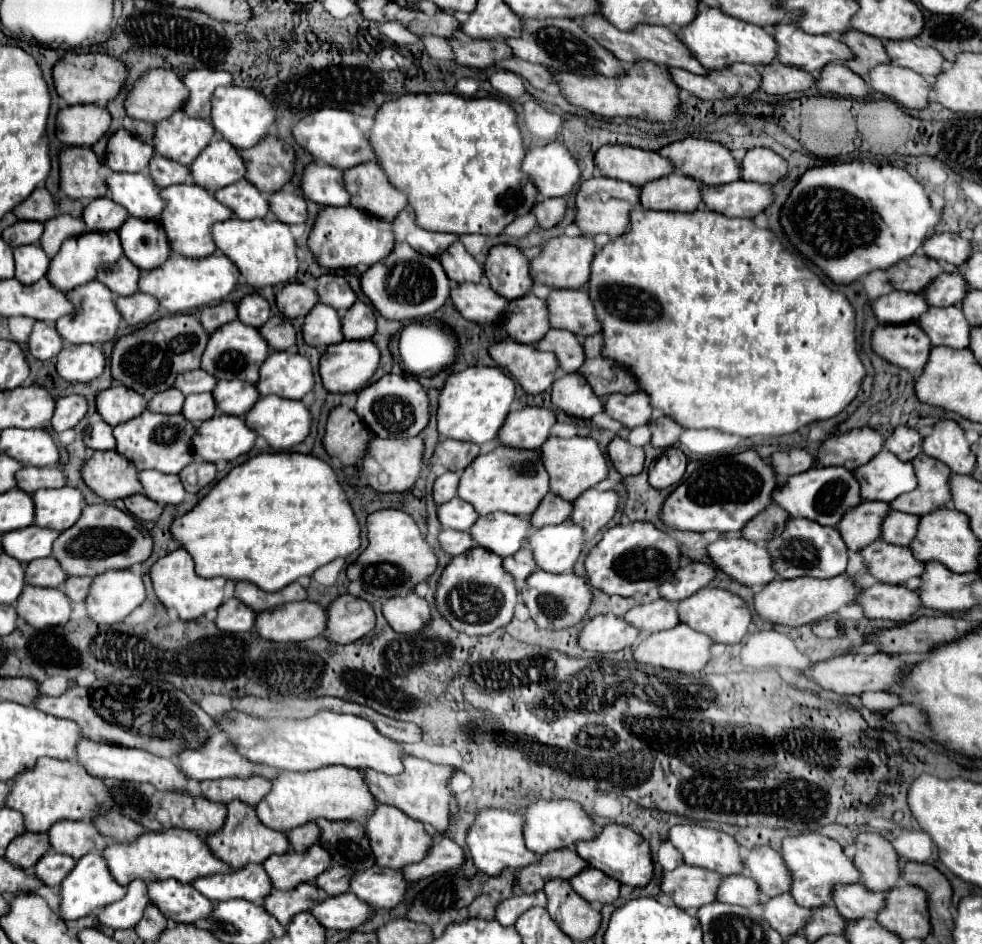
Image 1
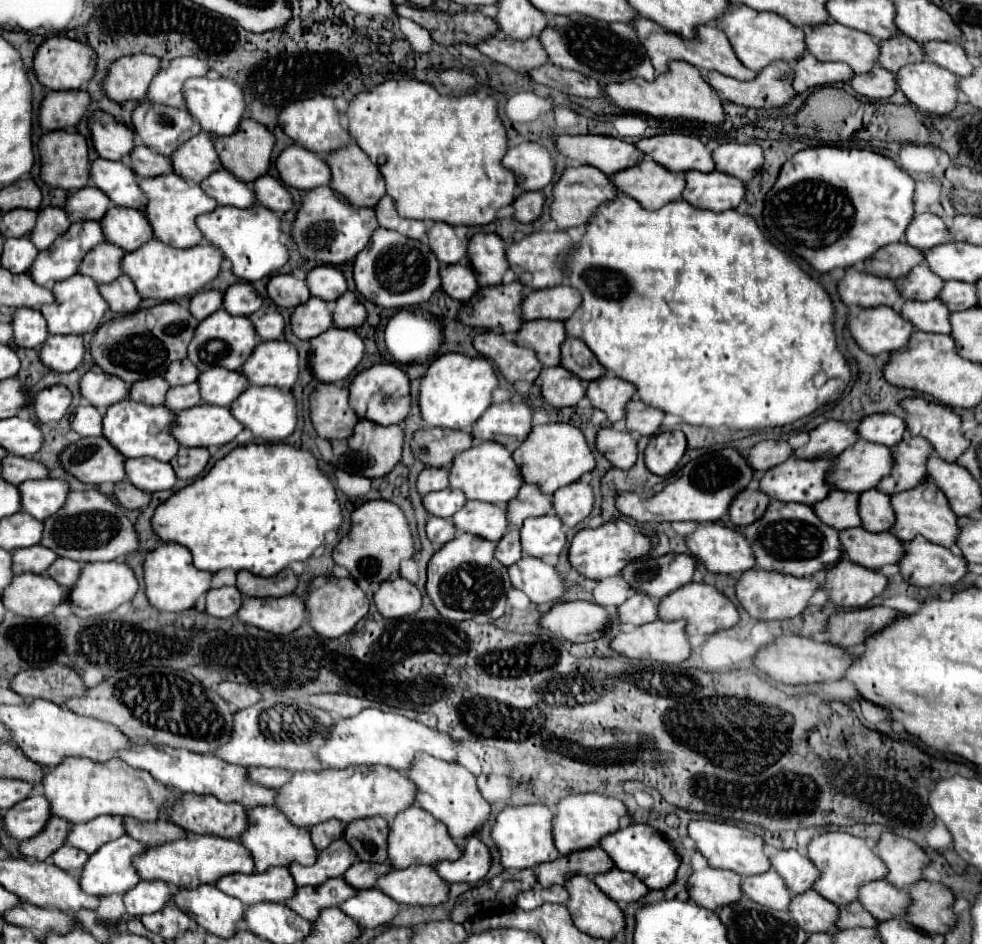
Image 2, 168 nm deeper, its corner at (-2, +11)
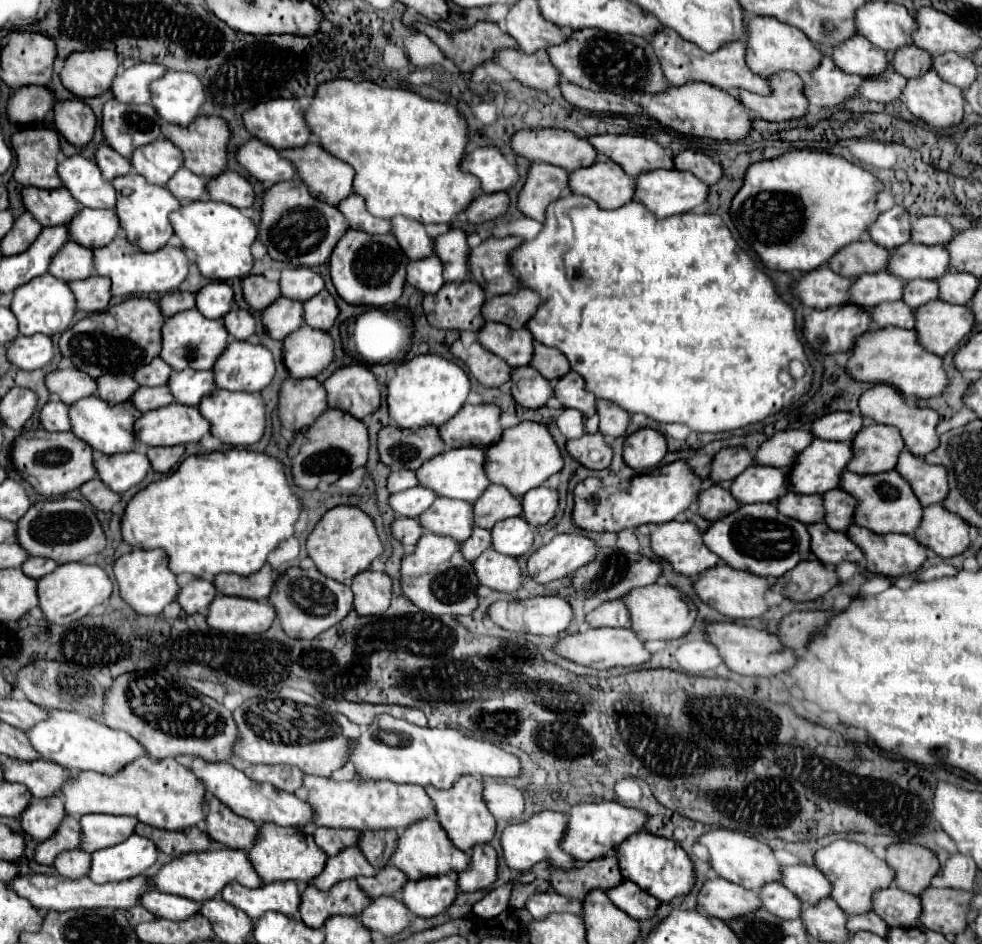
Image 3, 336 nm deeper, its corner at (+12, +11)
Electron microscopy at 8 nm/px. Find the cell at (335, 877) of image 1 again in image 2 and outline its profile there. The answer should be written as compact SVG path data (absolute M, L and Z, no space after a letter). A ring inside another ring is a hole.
M356 861L352 863L352 867L344 873L344 881L348 885L352 885L354 889L368 889L368 887L376 887L376 877L380 877L382 873L390 871L392 865L390 863L366 863L366 861Z

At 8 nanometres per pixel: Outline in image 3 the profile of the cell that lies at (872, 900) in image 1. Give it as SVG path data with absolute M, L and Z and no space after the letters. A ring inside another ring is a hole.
M898 887L876 891L874 913L880 915L888 927L914 927L920 919L920 897L904 893Z

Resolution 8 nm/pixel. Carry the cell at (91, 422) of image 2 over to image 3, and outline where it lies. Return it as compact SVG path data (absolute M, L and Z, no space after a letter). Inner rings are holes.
M50 399L40 409L40 423L46 431L70 431L68 405L64 405L58 399Z

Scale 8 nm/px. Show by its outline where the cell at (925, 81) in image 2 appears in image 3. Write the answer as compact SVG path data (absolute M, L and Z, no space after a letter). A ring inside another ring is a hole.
M934 69L918 79L910 79L900 99L914 117L930 127L954 127L964 117L964 91L942 81Z

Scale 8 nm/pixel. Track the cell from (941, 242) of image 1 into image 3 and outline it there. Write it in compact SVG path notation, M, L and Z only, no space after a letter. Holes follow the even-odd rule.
M892 207L880 213L876 225L868 227L868 235L874 243L886 249L900 247L910 241L910 215L904 207Z

